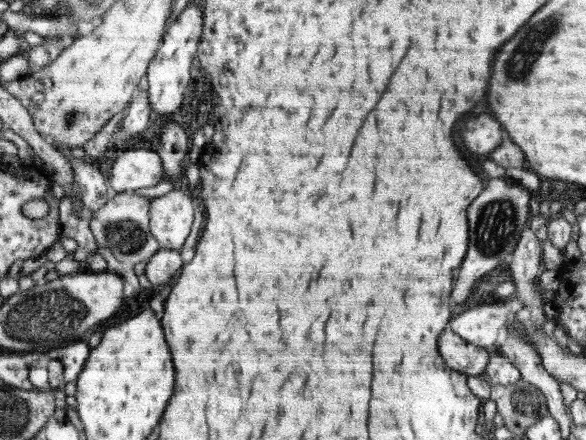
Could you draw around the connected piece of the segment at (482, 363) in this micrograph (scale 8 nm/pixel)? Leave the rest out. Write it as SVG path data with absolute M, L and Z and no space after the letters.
M449 328L443 330L437 345L448 367L471 376L485 374L491 350L465 342Z

